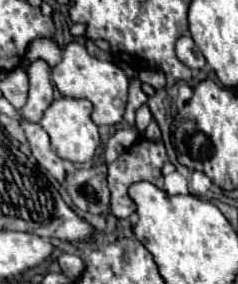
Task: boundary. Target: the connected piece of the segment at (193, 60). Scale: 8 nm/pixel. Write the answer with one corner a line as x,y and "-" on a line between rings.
182,35
176,41
176,55
178,55
178,59
184,65
188,65
192,69
204,69
204,65
206,65
204,55
196,49
196,45
194,45
194,41
192,41
190,35

